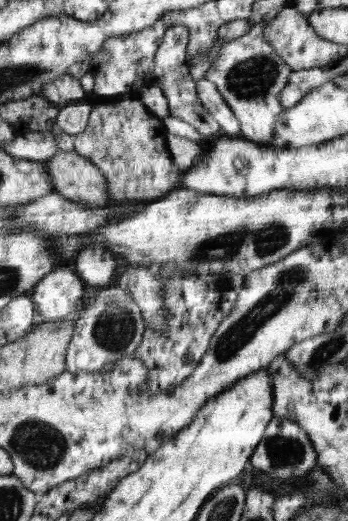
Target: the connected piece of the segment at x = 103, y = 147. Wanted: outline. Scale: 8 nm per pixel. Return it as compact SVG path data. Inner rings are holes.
M116 98L114 100L95 100L84 131L74 137L74 151L97 164L104 172L111 198L114 201L144 200L146 202L161 199L175 190L182 171L172 163L166 136L169 135L164 120L149 111L140 99Z

